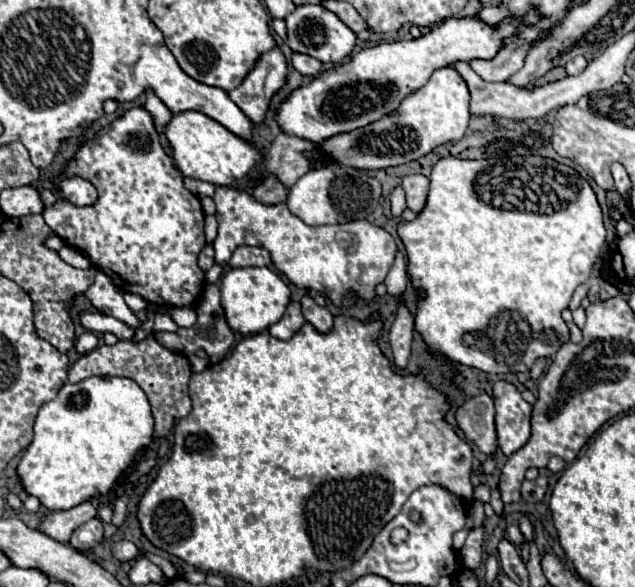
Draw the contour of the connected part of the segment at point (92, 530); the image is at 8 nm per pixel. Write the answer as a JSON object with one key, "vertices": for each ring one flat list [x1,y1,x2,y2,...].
{"vertices":[[93,518,85,526,77,528,71,536,71,546,77,550,91,550,95,544,99,544,101,538,101,520]]}

